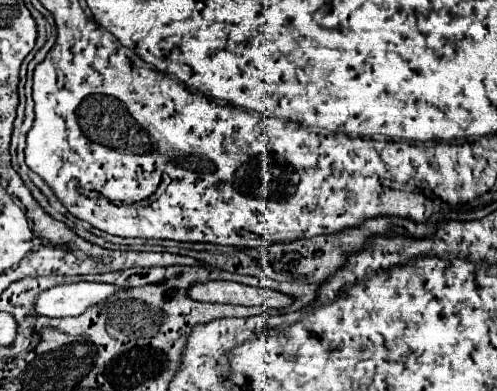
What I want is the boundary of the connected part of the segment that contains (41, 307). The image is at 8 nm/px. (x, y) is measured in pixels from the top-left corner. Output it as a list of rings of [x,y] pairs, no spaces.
[[[62,283],[42,291],[34,301],[34,311],[44,317],[72,317],[104,301],[114,291],[116,287],[108,283]]]

